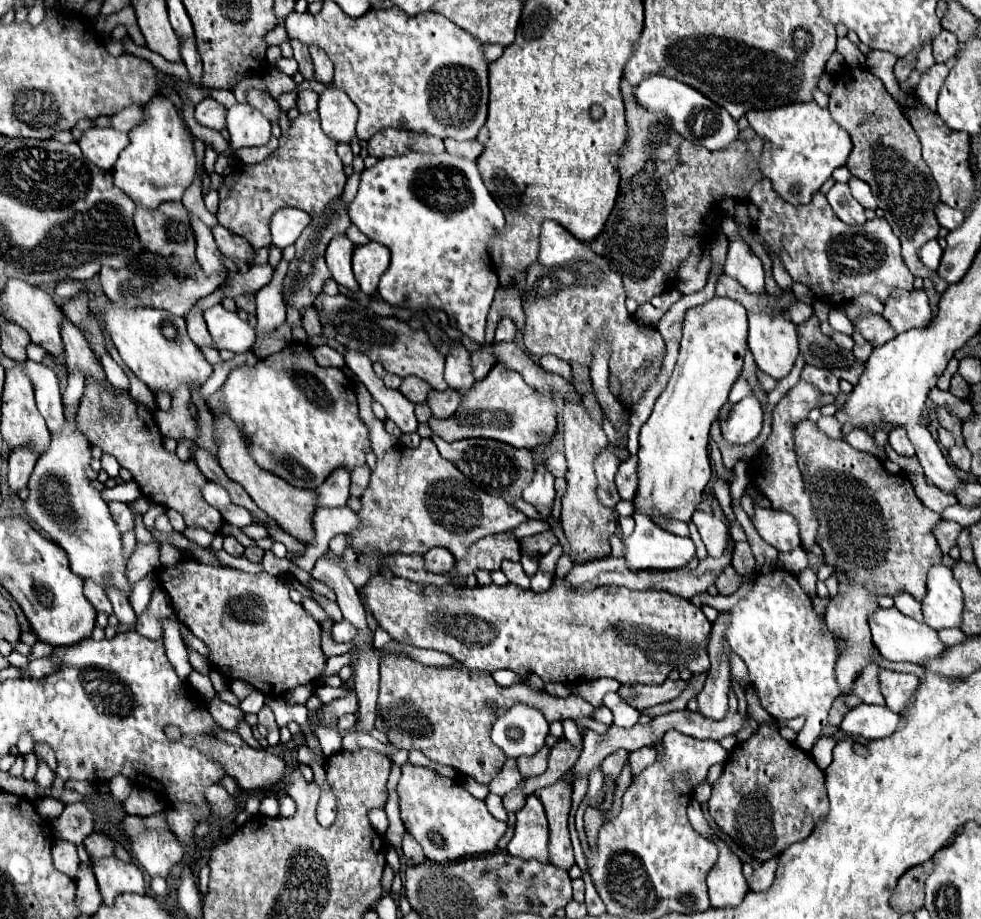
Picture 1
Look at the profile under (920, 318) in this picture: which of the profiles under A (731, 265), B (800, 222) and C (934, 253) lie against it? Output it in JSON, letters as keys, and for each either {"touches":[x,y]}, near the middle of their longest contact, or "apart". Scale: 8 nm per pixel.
{"A":"apart","B":{"touches":[899,290]},"C":"apart"}

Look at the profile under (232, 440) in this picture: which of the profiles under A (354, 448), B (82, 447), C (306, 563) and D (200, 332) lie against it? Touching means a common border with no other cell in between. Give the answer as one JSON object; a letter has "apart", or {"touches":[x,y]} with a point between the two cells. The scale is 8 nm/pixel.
{"A":{"touches":[253,458]},"B":"apart","C":{"touches":[313,528]},"D":"apart"}

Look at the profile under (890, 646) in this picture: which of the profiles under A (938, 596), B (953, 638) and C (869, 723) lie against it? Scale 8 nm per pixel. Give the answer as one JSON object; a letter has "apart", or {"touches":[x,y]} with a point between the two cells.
{"A":{"touches":[930,625]},"B":{"touches":[941,640]},"C":"apart"}

